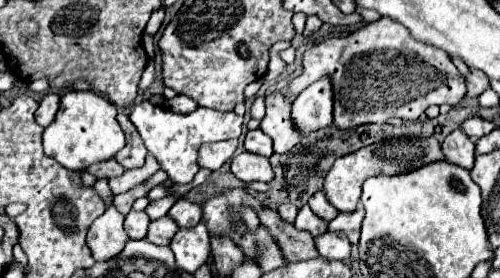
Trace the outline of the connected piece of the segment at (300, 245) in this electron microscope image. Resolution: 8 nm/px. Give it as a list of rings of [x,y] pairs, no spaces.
[[[264,206],[264,210],[258,212],[260,224],[276,238],[276,244],[280,246],[286,262],[302,262],[310,258],[318,258],[318,250],[314,246],[314,238],[308,232],[300,232],[294,228],[294,224],[284,222],[276,208]]]

